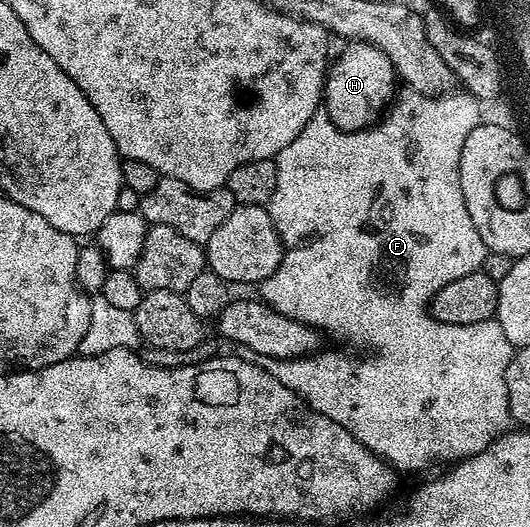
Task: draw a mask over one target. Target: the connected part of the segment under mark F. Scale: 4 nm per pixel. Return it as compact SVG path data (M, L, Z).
M410 90L401 92L394 97L389 111L382 119L366 128L358 128L356 132L339 131L326 111L320 110L312 120L305 122L305 130L301 130L301 134L297 134L297 138L293 138L293 142L289 142L289 146L279 152L277 190L273 190L269 211L271 221L279 231L283 262L279 269L272 276L265 277L257 288L264 304L297 322L318 328L320 333L326 335L328 332L339 340L363 340L364 346L371 351L371 356L365 357L364 360L346 356L343 352L323 350L314 356L304 356L301 360L267 360L265 367L268 374L297 393L308 408L345 426L345 430L349 430L353 438L360 440L369 451L386 460L392 469L400 473L419 472L430 464L441 463L442 460L458 462L466 457L476 456L478 452L494 444L499 437L507 435L513 424L507 397L507 371L513 355L513 345L509 338L505 338L505 330L501 330L501 326L494 319L469 326L437 322L429 311L431 300L437 290L441 290L441 286L449 286L449 282L457 282L457 278L465 278L465 274L480 271L484 267L483 259L488 259L489 256L485 242L481 242L481 234L477 234L477 226L473 226L473 218L469 218L459 181L459 163L465 138L469 138L471 131L481 123L480 101L465 90L455 90L440 96L422 96L421 93Z

